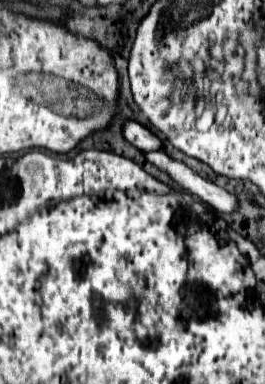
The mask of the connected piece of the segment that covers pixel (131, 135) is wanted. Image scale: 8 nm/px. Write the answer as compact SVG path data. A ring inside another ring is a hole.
M126 121L122 125L122 135L124 135L124 139L128 143L138 147L140 151L156 151L156 149L162 147L160 139L154 133L150 133L144 125L136 123L136 121Z

